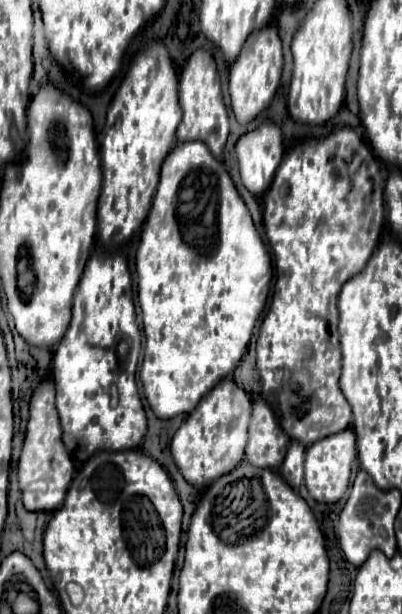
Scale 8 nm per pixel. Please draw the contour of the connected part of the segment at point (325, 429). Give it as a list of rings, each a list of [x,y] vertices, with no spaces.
[[[343,126],[333,130],[327,138],[305,140],[291,146],[265,194],[263,222],[275,256],[277,276],[269,312],[263,318],[257,340],[257,372],[263,400],[271,406],[289,438],[305,448],[351,426],[351,406],[339,388],[341,350],[337,332],[337,294],[349,278],[365,268],[377,246],[385,222],[383,188],[385,176],[381,174],[381,164],[371,156],[371,150],[361,136],[353,128]]]

